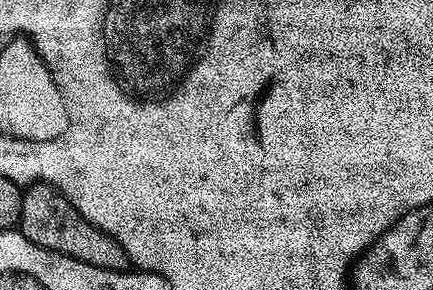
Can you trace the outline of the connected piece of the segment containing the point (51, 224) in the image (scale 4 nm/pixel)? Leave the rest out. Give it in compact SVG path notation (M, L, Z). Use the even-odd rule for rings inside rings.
M37 181L23 190L18 232L38 247L46 247L82 263L90 263L90 267L124 271L130 265L126 251L122 251L118 239L106 235L106 231L94 227L94 223L82 219L74 203L70 203L66 195L62 195L45 181Z

